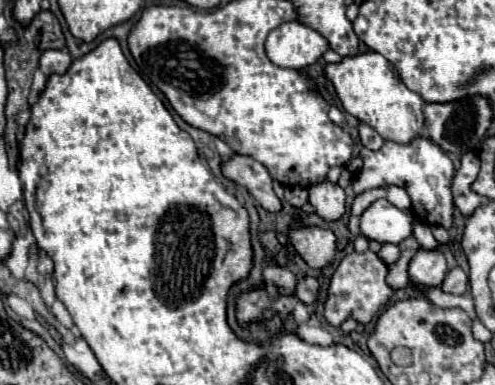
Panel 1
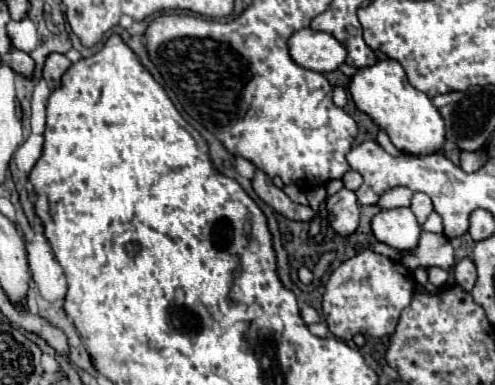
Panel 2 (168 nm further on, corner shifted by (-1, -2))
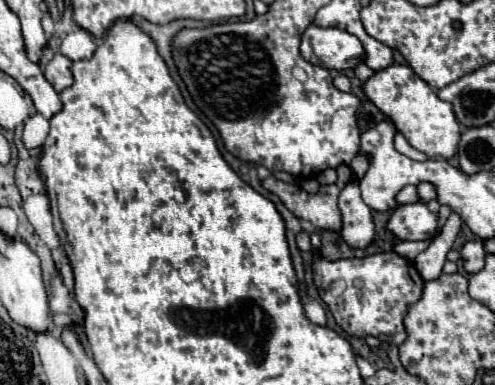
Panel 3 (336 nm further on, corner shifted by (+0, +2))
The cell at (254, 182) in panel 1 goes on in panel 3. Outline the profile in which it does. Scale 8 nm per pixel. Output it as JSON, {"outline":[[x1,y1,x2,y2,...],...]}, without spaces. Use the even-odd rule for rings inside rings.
{"outline":[[339,166,337,182,321,186,317,194,307,194,299,186,285,184,281,180,275,180,273,176,263,180,263,188,279,196,279,200,297,218,309,220,317,230,341,230,341,214,337,208,337,198,339,192,345,188,345,184,351,180,353,176,349,172,349,166]]}

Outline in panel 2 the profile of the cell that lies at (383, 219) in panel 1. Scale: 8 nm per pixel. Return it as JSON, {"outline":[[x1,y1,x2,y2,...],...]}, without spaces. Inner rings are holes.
{"outline":[[410,208,382,210,372,218,374,236,398,250,412,250,418,246,422,228]]}

